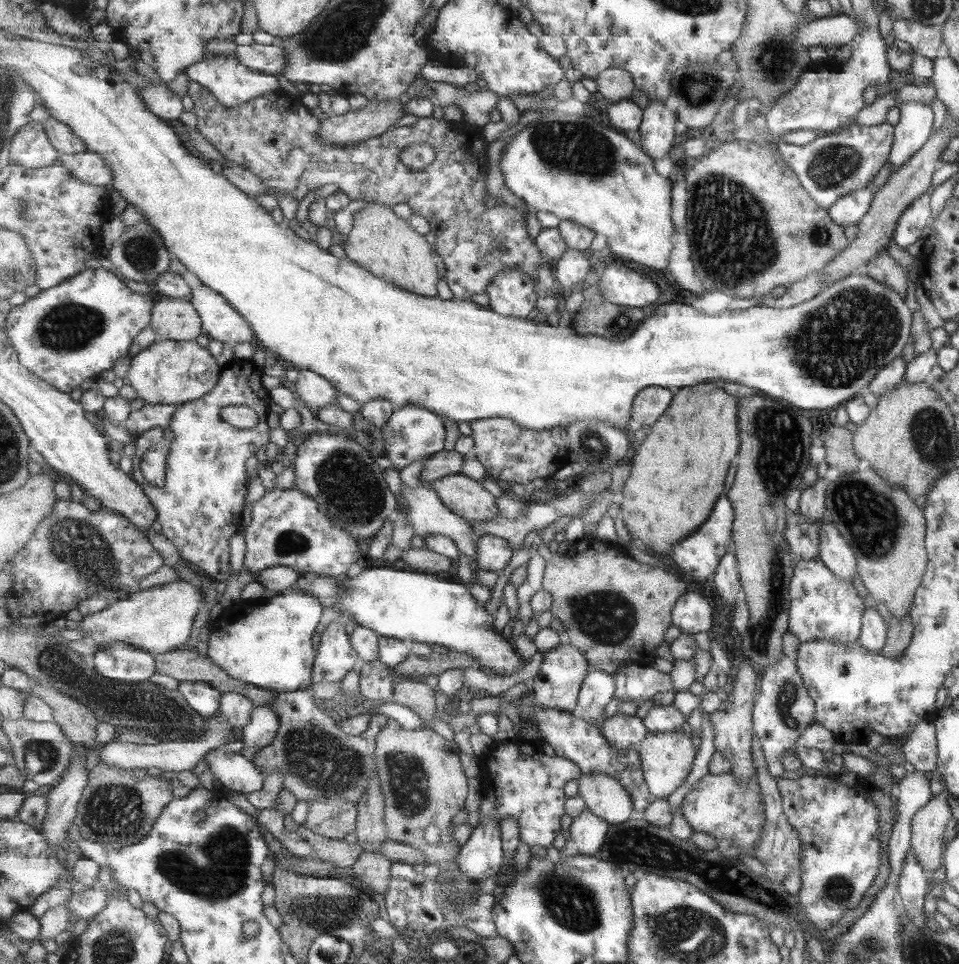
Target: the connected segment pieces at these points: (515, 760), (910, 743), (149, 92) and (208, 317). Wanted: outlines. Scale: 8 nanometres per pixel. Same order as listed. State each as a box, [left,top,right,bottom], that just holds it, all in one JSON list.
[[479,744,582,846],[901,721,936,772],[138,83,185,120],[191,282,256,345]]

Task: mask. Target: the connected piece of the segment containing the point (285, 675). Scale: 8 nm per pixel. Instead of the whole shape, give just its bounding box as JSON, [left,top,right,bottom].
[208,588,323,692]

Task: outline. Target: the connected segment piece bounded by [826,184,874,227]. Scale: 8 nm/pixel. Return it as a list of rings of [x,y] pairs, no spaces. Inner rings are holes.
[[[871,184],[854,193],[839,197],[831,206],[826,208],[830,219],[839,226],[856,225],[861,220],[866,210],[870,208],[870,202],[874,193]]]

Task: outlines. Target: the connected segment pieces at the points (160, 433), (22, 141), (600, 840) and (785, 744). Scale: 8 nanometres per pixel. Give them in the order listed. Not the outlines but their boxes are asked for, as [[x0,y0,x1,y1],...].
[[132,360,272,584],[9,121,60,169],[571,807,611,856],[754,653,815,780]]

